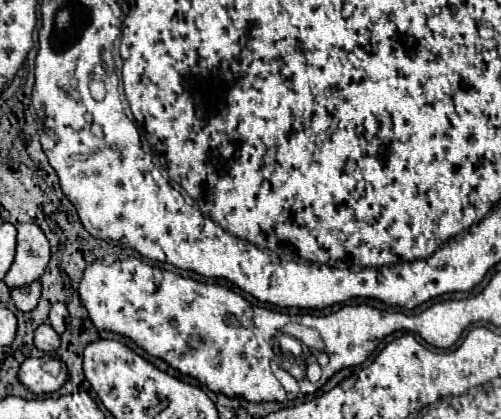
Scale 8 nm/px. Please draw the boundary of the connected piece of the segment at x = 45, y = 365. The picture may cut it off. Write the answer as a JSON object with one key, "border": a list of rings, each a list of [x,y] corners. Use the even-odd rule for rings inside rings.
{"border":[[[44,355],[38,359],[26,359],[20,367],[18,379],[22,385],[26,385],[32,393],[36,395],[44,395],[44,393],[54,393],[58,391],[68,377],[68,369],[64,363],[60,363],[60,371],[58,373],[50,373],[50,365],[58,365],[56,357]]]}

